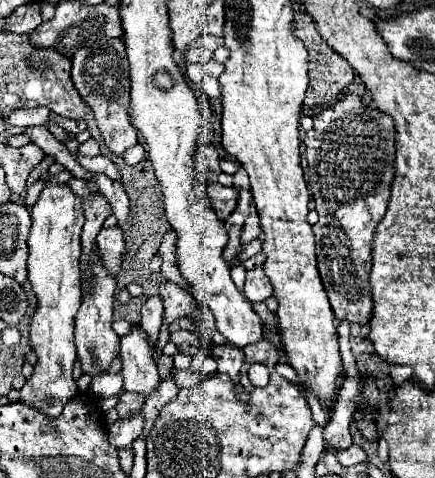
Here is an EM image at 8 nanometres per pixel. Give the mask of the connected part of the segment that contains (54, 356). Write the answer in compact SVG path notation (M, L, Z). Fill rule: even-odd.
M47 183L31 207L31 233L29 245L29 283L37 295L39 307L31 319L29 337L39 361L35 373L21 389L21 401L49 417L59 417L63 405L77 395L77 383L73 381L73 365L77 359L73 321L81 305L81 229L83 229L83 205L81 199L65 183Z

